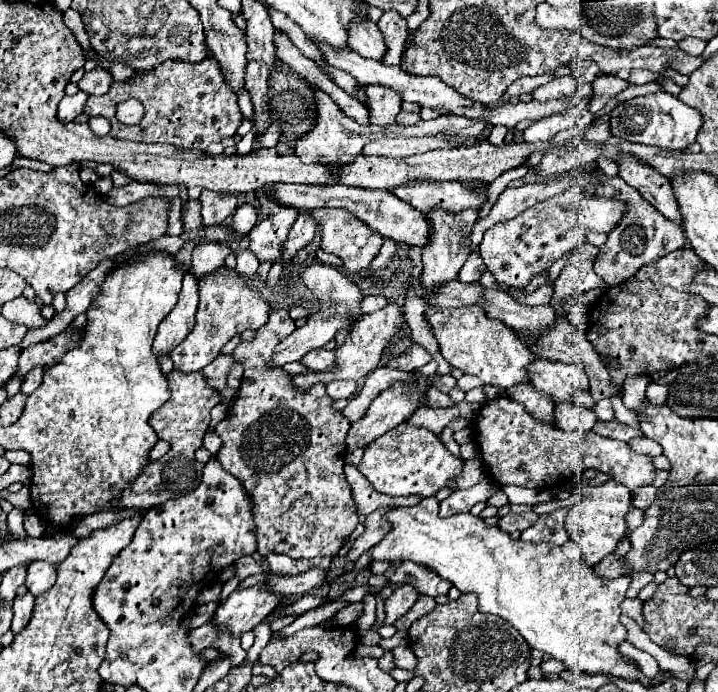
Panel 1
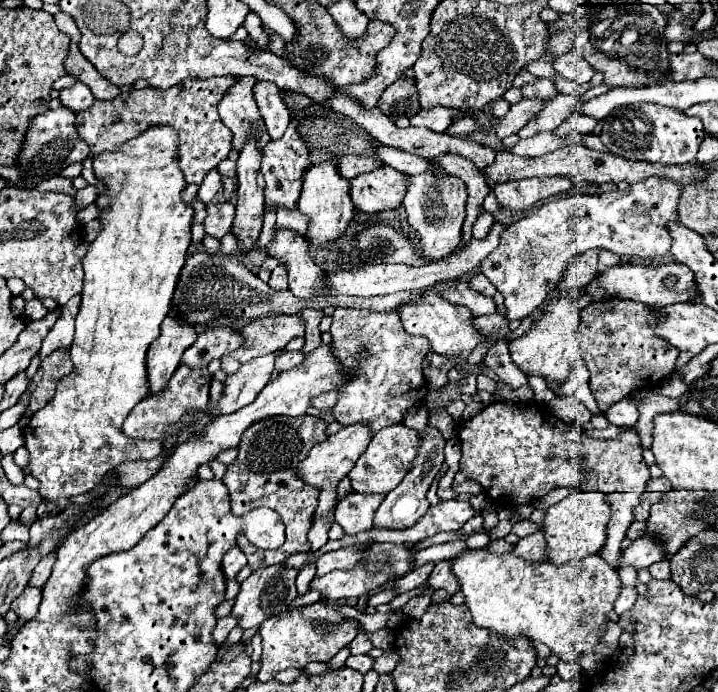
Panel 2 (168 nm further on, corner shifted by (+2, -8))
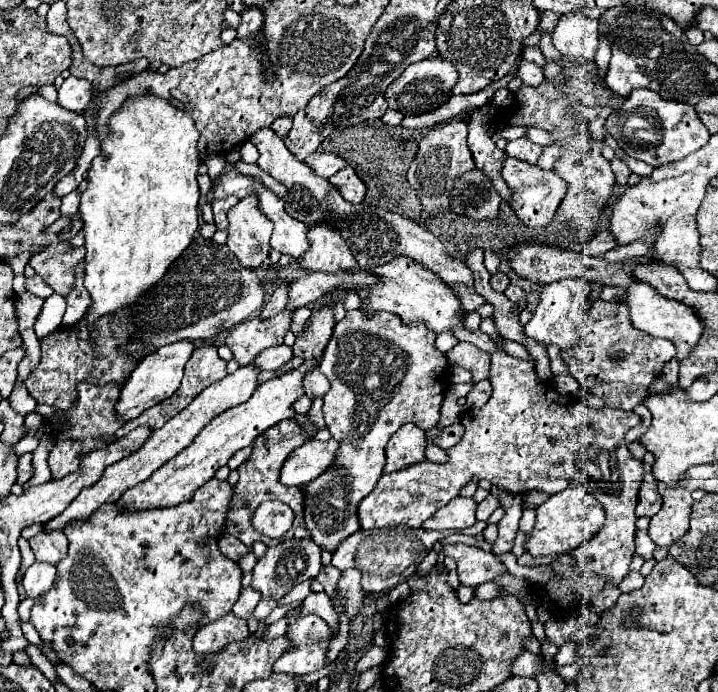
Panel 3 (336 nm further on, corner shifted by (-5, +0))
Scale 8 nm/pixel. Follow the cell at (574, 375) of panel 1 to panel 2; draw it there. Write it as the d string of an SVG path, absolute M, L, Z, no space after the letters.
M556 299L552 303L546 303L542 309L542 313L538 315L536 323L532 325L532 329L522 335L516 337L508 349L512 355L514 365L524 373L524 375L538 375L542 377L548 385L562 385L566 383L570 371L572 371L572 363L578 357L578 325L580 325L580 311L574 303L574 299Z

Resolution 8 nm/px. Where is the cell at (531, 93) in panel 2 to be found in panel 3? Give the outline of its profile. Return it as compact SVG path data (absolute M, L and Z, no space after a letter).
M521 61L519 63L519 69L517 69L517 75L521 77L521 81L525 85L539 85L543 83L545 75L543 75L543 69L531 61Z

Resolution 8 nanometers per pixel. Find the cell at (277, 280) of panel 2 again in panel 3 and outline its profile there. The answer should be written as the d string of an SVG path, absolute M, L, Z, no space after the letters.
M279 283L275 293L269 297L269 301L263 305L261 313L259 313L259 319L269 319L269 317L275 317L279 311L283 311L285 303L287 303L287 283Z

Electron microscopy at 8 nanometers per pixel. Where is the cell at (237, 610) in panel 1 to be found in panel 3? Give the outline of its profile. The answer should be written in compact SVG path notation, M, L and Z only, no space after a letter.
M285 539L275 547L269 547L265 557L261 557L253 569L253 587L263 593L263 597L285 597L295 585L313 579L321 569L321 549L311 539Z

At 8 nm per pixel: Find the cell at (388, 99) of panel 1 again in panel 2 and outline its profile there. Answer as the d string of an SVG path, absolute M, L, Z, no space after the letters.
M400 79L388 85L378 101L378 107L388 115L392 121L398 119L400 115L412 117L414 113L420 111L418 95L416 95L416 85L414 79Z

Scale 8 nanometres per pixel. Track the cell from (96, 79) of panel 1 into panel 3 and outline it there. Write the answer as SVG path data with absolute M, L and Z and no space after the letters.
M69 77L59 87L59 99L57 103L69 111L81 113L83 107L91 101L91 83L87 79Z

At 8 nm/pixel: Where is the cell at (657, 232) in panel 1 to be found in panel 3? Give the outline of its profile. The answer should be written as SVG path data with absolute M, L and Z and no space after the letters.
M611 159L611 169L613 169L615 177L617 177L617 185L625 187L627 185L627 179L631 175L631 169L627 167L627 163L621 161L621 159Z

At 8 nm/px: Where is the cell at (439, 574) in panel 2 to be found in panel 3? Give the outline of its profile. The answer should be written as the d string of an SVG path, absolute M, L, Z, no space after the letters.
M445 545L443 553L457 559L457 571L463 585L477 587L507 573L507 567L499 561L497 555L481 551L475 545Z

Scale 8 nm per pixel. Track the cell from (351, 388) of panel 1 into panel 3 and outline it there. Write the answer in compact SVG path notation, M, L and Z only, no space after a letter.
M313 367L311 371L305 373L305 377L303 377L303 389L305 389L307 397L311 397L311 399L323 397L327 393L327 387L329 387L327 377L317 367Z

